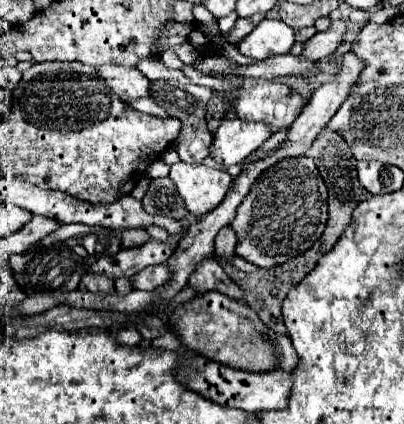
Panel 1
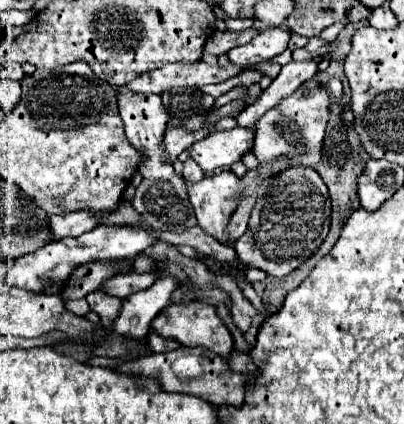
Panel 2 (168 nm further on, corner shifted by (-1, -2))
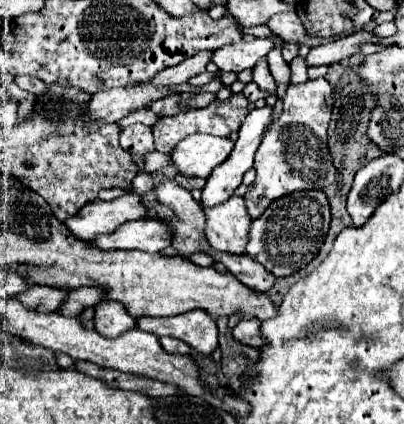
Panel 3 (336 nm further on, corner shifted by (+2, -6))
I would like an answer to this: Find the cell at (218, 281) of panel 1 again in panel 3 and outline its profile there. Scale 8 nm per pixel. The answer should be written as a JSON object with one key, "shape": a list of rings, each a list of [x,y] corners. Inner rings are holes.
{"shape":[[[252,318],[252,320],[242,320],[238,322],[238,326],[234,328],[234,338],[246,346],[252,348],[262,348],[266,344],[266,340],[260,336],[260,320]]]}

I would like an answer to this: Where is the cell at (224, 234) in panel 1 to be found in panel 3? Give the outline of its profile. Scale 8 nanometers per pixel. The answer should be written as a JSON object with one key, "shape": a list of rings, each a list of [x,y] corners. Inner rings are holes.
{"shape":[[[324,78],[308,80],[300,86],[288,86],[284,98],[284,112],[262,138],[256,152],[254,170],[256,182],[248,188],[244,200],[248,214],[260,218],[262,212],[278,198],[292,192],[326,190],[336,180],[336,168],[328,150],[328,122],[332,116],[332,88]]]}

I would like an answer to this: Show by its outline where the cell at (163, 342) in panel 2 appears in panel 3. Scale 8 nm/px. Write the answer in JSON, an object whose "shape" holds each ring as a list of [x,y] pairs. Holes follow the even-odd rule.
{"shape":[[[160,338],[160,344],[162,344],[164,350],[170,352],[170,354],[188,354],[188,352],[192,350],[186,342],[182,342],[182,340],[178,340],[178,338]]]}

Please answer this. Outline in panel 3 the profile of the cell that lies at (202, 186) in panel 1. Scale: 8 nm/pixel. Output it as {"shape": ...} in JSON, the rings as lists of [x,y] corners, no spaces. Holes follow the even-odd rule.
{"shape":[[[232,196],[230,200],[204,210],[206,238],[210,246],[226,254],[244,254],[252,218],[248,216],[244,198]]]}

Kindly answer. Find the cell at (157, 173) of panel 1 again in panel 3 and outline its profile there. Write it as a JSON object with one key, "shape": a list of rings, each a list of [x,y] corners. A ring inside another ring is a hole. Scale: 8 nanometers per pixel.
{"shape":[[[234,94],[226,102],[214,100],[204,108],[178,112],[176,116],[160,116],[158,122],[152,126],[156,150],[168,154],[180,140],[184,140],[192,132],[202,132],[202,134],[212,134],[212,136],[230,136],[232,132],[240,130],[246,116],[248,116],[248,98],[244,94]]]}

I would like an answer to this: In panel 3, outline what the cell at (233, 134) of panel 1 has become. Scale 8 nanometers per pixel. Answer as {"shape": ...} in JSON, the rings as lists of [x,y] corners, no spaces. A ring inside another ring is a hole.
{"shape":[[[192,134],[178,142],[168,156],[178,174],[208,178],[210,172],[228,158],[232,146],[234,142],[230,138]]]}

